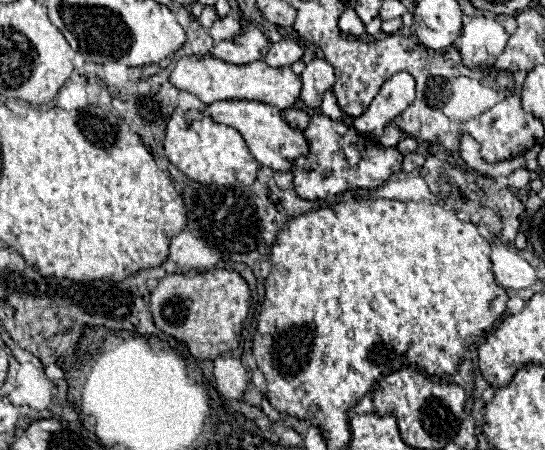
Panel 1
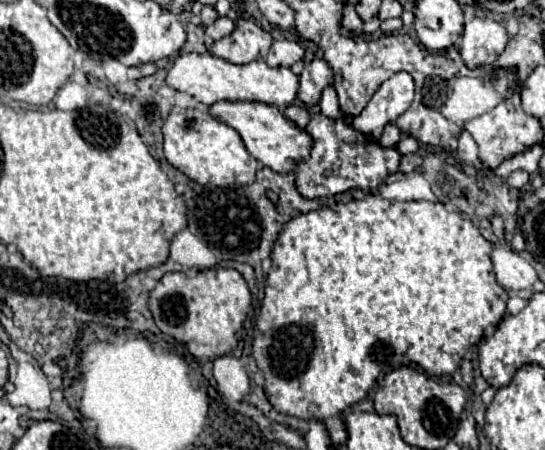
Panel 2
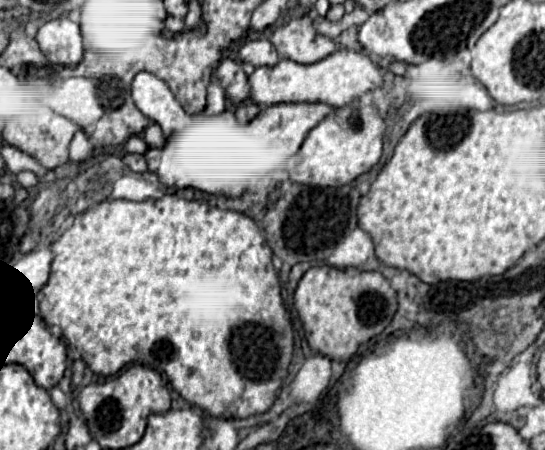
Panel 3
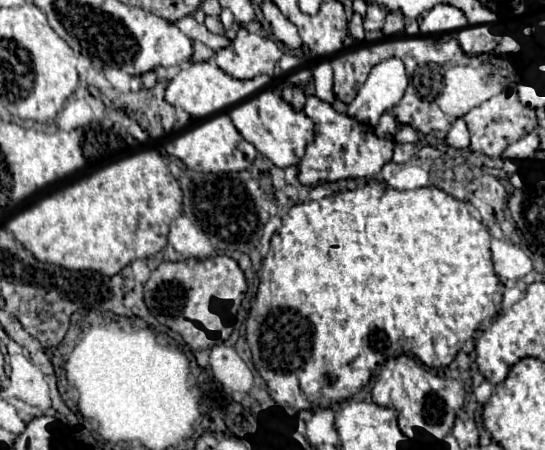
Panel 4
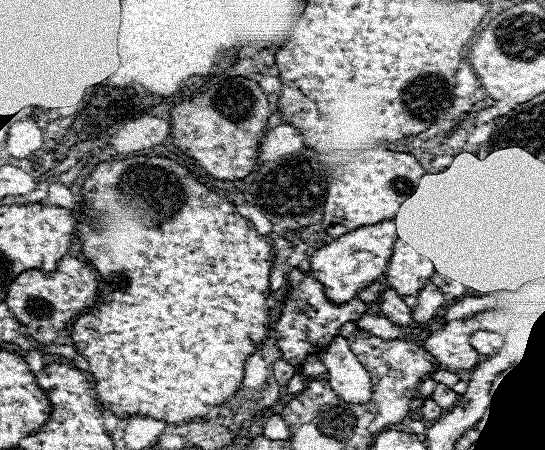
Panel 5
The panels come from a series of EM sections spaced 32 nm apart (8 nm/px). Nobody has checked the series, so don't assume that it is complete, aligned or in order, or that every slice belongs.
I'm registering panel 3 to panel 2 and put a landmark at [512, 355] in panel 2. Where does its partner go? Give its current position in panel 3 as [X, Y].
[32, 355]

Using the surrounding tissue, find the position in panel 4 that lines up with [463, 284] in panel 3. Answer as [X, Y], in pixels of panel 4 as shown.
[77, 274]

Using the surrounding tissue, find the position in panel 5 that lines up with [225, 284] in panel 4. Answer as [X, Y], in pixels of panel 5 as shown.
[225, 158]

